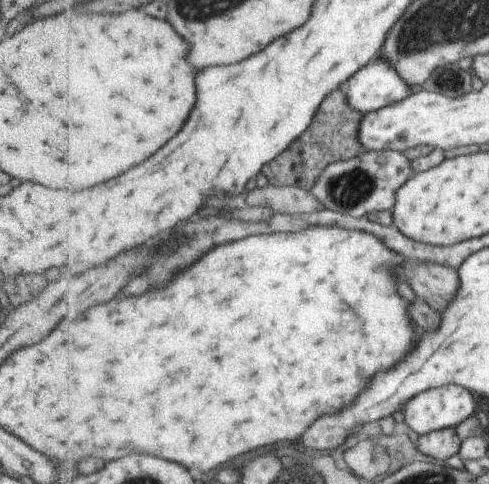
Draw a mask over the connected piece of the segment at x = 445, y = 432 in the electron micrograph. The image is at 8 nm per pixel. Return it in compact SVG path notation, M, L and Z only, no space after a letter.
M457 427L437 430L419 437L419 449L428 456L438 460L446 460L459 454L463 440Z

